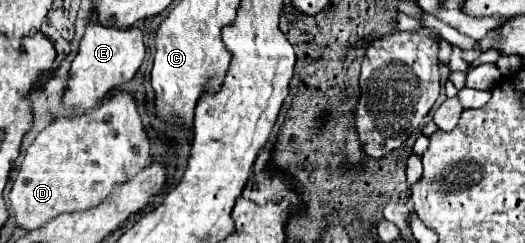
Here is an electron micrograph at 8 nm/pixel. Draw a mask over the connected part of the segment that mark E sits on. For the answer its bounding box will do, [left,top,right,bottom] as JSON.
[61,21,145,111]

